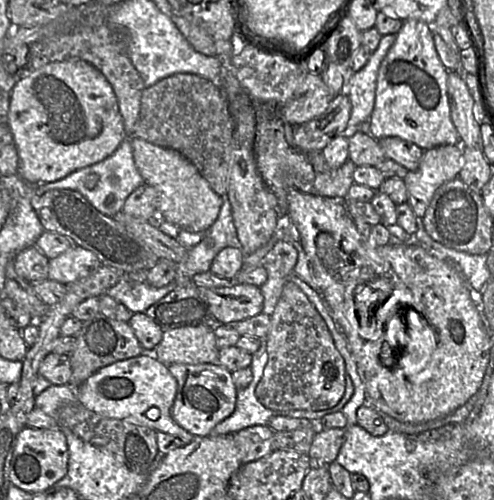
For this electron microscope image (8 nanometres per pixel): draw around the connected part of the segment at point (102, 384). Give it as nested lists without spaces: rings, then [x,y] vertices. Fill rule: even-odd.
[[[152,353],[115,362],[99,369],[77,387],[77,400],[87,409],[104,417],[135,422],[155,431],[174,435],[188,444],[195,436],[179,426],[171,416],[177,380],[169,372],[168,366]]]

